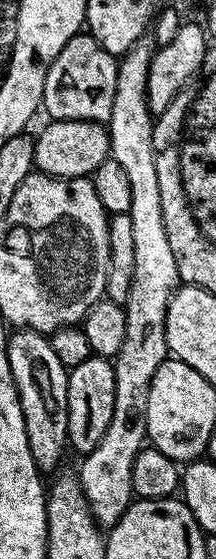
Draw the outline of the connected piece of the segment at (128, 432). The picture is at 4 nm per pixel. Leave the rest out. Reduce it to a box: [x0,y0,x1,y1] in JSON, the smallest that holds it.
[78,42,182,530]

